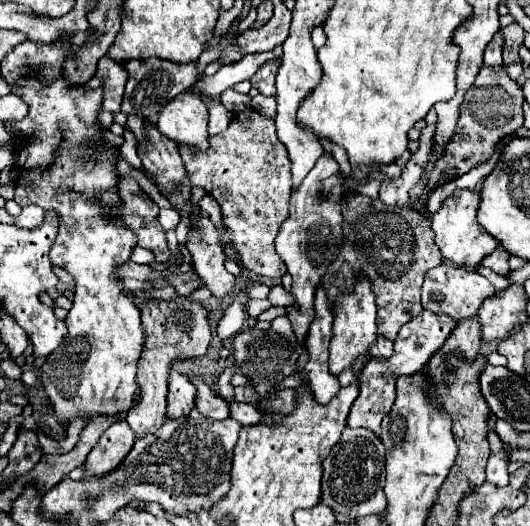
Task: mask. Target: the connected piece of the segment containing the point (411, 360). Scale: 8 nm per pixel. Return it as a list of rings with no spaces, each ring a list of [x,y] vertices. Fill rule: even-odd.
[[[425,309],[419,315],[415,315],[415,319],[405,323],[395,339],[395,355],[389,361],[369,359],[369,363],[359,373],[359,397],[355,399],[355,403],[351,407],[347,425],[353,429],[367,427],[375,435],[379,435],[381,419],[389,413],[389,409],[395,401],[395,381],[403,375],[417,373],[427,363],[427,359],[445,343],[445,339],[451,337],[451,331],[455,329],[455,325],[459,325],[459,323],[455,323],[455,319],[443,319],[443,315],[435,315]]]

